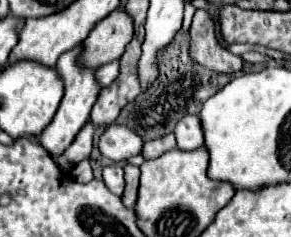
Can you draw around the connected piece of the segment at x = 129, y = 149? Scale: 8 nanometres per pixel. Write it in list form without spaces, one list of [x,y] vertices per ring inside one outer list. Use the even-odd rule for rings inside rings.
[[[119,124],[107,126],[105,134],[99,140],[101,154],[113,162],[125,162],[127,158],[141,154],[141,146],[143,140],[133,130]]]

